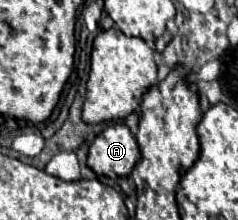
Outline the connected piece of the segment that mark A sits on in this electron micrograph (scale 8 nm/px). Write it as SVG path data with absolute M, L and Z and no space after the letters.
M123 122L107 126L89 146L89 168L99 176L129 176L141 158L135 136Z

